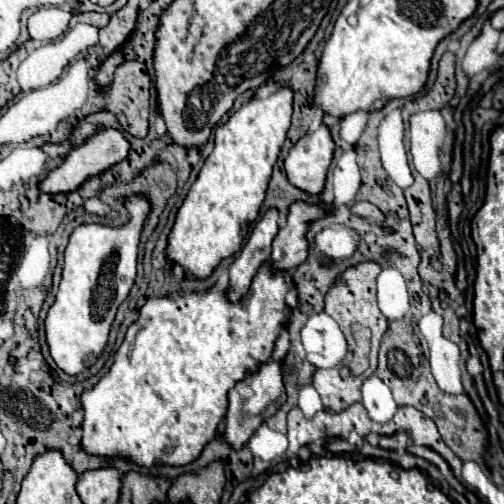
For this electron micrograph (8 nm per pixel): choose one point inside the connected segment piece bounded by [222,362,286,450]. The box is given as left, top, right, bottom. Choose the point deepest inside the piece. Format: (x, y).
(257, 397)

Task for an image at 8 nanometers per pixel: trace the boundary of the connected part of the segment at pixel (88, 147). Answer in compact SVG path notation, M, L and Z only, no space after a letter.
M102 128L100 132L96 132L94 136L90 136L84 144L80 144L78 148L72 148L64 162L54 168L44 180L40 180L40 190L48 192L48 194L70 194L80 190L90 178L104 174L106 170L110 170L112 166L124 162L130 154L130 142L126 138L124 132L120 132L120 128Z

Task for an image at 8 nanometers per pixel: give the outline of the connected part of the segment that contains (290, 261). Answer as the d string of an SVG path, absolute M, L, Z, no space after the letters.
M294 202L290 206L286 226L278 230L272 242L272 254L270 254L272 270L288 272L306 260L308 256L306 230L310 222L322 218L324 214L326 212L320 206L310 206L304 202Z

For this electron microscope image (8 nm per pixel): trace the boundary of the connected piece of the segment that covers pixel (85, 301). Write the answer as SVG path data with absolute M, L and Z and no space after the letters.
M130 196L126 200L130 222L120 228L86 224L70 234L64 252L62 282L54 304L46 316L46 342L50 356L66 374L76 376L90 368L102 354L118 306L130 294L136 278L136 256L140 230L146 222L150 204L144 198Z

